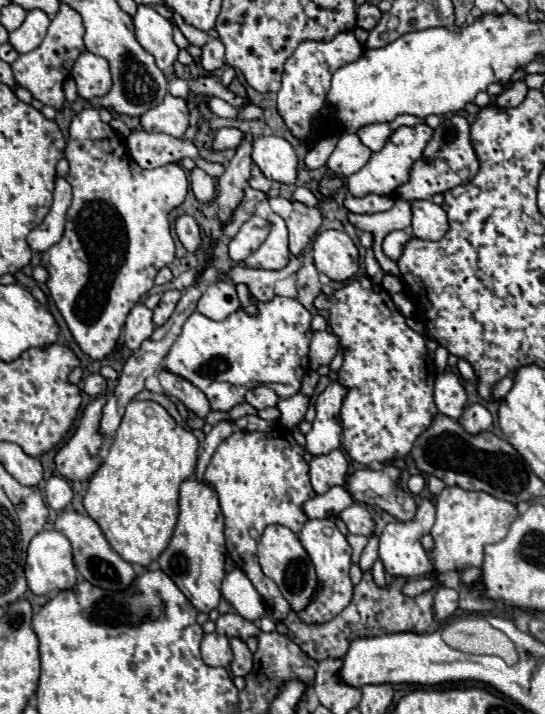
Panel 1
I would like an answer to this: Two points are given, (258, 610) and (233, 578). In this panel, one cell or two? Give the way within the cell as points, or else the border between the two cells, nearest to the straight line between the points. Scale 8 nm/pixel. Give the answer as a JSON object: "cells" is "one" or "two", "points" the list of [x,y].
{"cells":"one","points":[[249,591]]}

